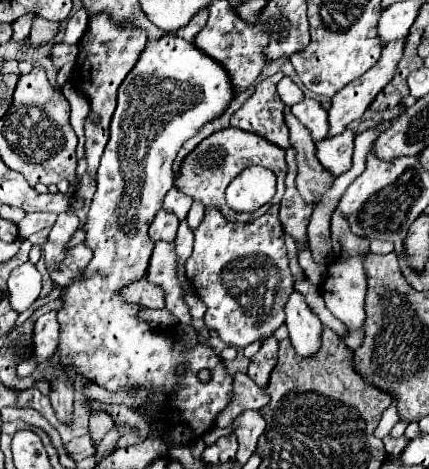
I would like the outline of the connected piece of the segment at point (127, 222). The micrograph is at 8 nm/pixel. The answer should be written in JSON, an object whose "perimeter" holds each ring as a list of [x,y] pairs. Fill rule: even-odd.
{"perimeter":[[[163,35],[157,43],[147,43],[147,47],[141,51],[141,59],[137,61],[133,71],[125,77],[125,81],[119,87],[119,103],[113,113],[111,139],[105,147],[105,153],[101,157],[101,165],[97,171],[97,191],[85,223],[87,243],[93,247],[93,259],[85,269],[85,275],[77,279],[77,283],[65,287],[63,291],[65,305],[63,309],[59,309],[59,315],[57,315],[61,323],[59,355],[65,365],[75,367],[79,375],[99,383],[109,391],[117,391],[119,387],[129,383],[147,385],[149,391],[157,395],[159,403],[163,403],[167,409],[169,407],[181,409],[183,421],[191,429],[195,429],[197,435],[203,435],[205,431],[209,431],[213,427],[217,413],[229,403],[231,375],[225,371],[221,359],[207,345],[199,343],[195,349],[185,351],[179,339],[175,337],[173,327],[151,331],[147,323],[139,323],[135,319],[135,311],[139,309],[139,305],[125,303],[117,291],[119,287],[135,279],[141,279],[145,275],[145,265],[149,263],[149,255],[153,251],[153,243],[147,231],[157,211],[161,209],[161,203],[167,191],[173,187],[171,165],[179,147],[187,139],[197,135],[203,129],[203,125],[221,117],[233,99],[235,99],[235,87],[227,69],[219,61],[211,59],[201,49],[197,49],[193,43],[173,35]],[[181,361],[187,363],[187,373],[181,381],[181,389],[175,393],[175,397],[169,397],[175,385],[175,367]],[[201,369],[211,371],[211,379],[207,383],[197,379],[197,373]]]}

